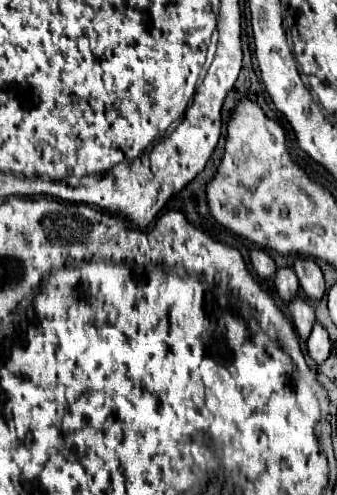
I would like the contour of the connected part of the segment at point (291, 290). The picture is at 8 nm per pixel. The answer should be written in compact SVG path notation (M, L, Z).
M291 267L285 269L277 269L275 273L275 289L279 293L279 297L283 299L283 303L289 303L297 297L299 293L299 279L295 275L295 271Z

